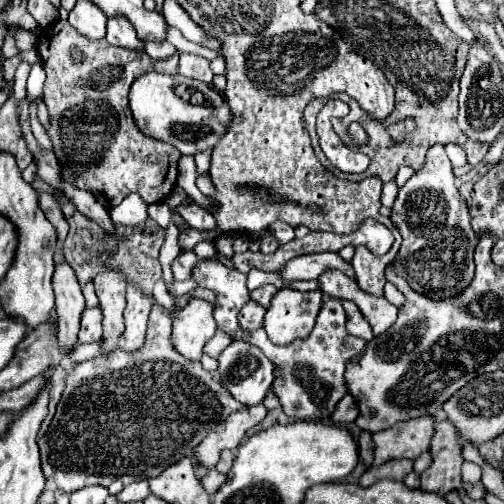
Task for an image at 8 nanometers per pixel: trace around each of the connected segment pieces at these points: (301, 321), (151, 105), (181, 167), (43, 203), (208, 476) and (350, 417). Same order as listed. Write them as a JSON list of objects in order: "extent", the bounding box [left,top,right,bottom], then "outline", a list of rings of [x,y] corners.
[{"extent":[264,288,322,346],"outline":[[[292,288],[278,290],[264,316],[264,330],[270,338],[270,342],[276,346],[286,346],[296,338],[308,336],[308,332],[312,330],[314,320],[318,316],[320,304],[322,304],[322,292],[298,292]]]},{"extent":[130,72,234,154],"outline":[[[146,72],[132,84],[130,110],[144,134],[174,144],[182,154],[196,154],[214,148],[234,122],[226,98],[210,84],[156,72]]]},{"extent":[178,156,218,212],"outline":[[[180,156],[178,160],[178,184],[188,192],[188,196],[198,202],[204,210],[208,212],[214,212],[218,208],[216,200],[204,196],[196,186],[197,172],[194,168],[194,158],[192,156]]]},{"extent":[40,192,68,242],"outline":[[[40,192],[40,208],[46,214],[46,218],[52,222],[52,226],[56,228],[58,240],[64,242],[64,238],[68,234],[68,220],[62,214],[58,198],[54,194],[50,194],[50,192]]]},{"extent":[202,470,226,496],"outline":[[[208,470],[208,472],[204,474],[202,486],[204,486],[204,490],[206,490],[210,496],[214,496],[214,492],[216,492],[224,482],[226,482],[226,476],[224,476],[224,474],[220,474],[220,472],[216,472],[216,470]]]},{"extent":[330,394,358,424],"outline":[[[346,394],[346,396],[338,402],[338,406],[336,406],[336,410],[332,412],[330,420],[332,420],[334,424],[350,424],[350,422],[356,420],[356,416],[358,416],[358,404],[354,402],[354,398],[352,398],[350,394]]]}]

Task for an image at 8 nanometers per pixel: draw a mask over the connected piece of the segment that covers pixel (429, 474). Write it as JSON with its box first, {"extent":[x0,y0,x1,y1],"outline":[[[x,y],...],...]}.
{"extent":[420,420,464,494],"outline":[[[442,420],[436,426],[436,436],[430,444],[432,464],[428,470],[420,474],[422,490],[426,492],[438,492],[446,494],[448,490],[462,490],[462,478],[460,478],[460,466],[464,462],[462,458],[462,444],[458,442],[460,434],[456,426],[450,420]]]}

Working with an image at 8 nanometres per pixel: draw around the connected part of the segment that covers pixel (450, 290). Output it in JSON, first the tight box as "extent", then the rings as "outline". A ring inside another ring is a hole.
{"extent":[390,144,478,300],"outline":[[[440,144],[430,148],[424,168],[400,188],[390,220],[404,238],[394,268],[408,280],[412,290],[432,300],[448,300],[472,284],[476,270],[472,256],[478,236],[470,226],[466,200],[454,184],[452,164]]]}

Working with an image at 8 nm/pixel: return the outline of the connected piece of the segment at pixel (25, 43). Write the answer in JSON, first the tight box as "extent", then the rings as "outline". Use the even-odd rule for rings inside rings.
{"extent":[15,28,38,51],"outline":[[[22,28],[16,30],[15,41],[19,50],[27,51],[37,47],[38,37]]]}

